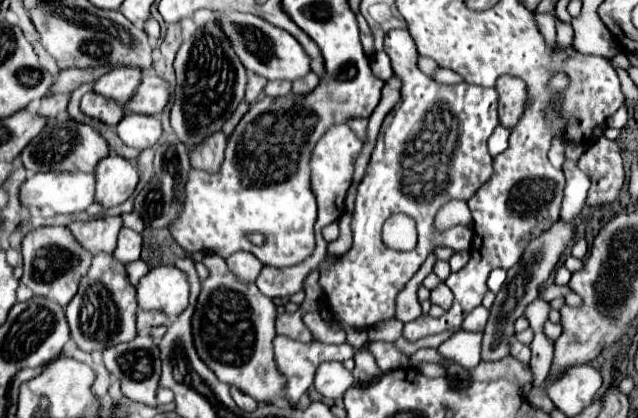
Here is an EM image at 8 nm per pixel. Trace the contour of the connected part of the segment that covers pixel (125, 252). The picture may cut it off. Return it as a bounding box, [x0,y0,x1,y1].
[115,227,141,265]

